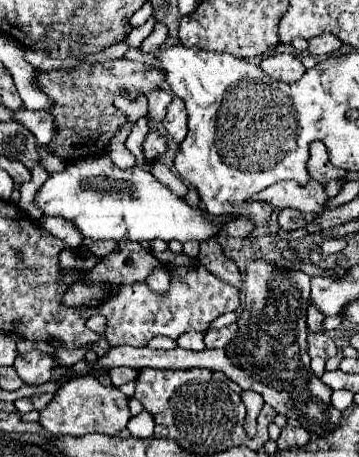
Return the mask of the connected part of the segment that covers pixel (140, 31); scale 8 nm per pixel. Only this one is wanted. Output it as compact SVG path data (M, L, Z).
M153 17L147 20L143 25L137 27L137 29L132 29L132 31L125 37L125 43L129 47L139 47L144 39L153 31L158 20Z

